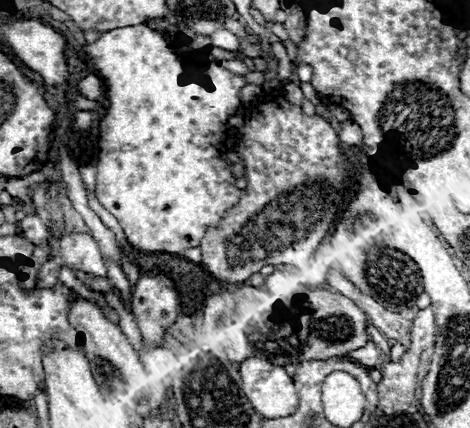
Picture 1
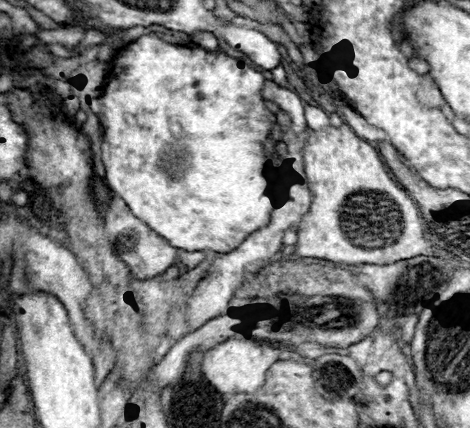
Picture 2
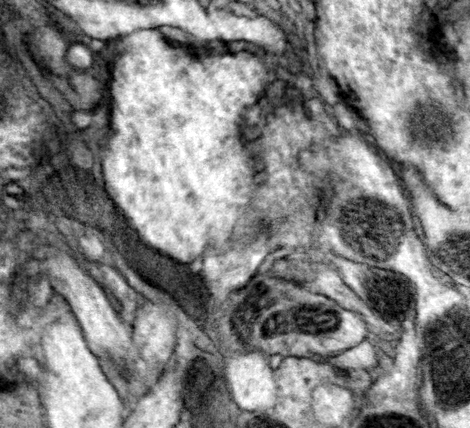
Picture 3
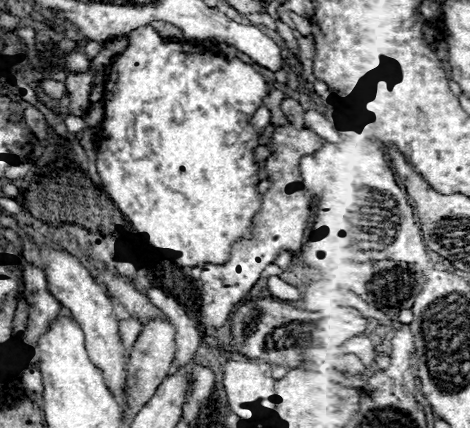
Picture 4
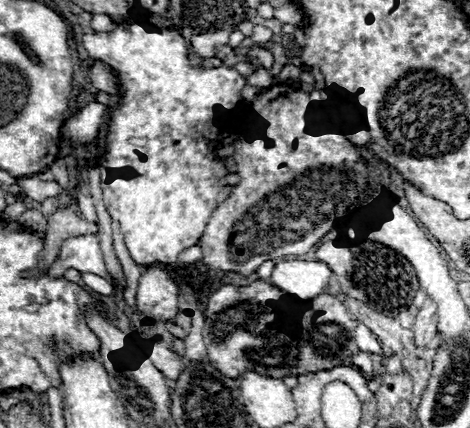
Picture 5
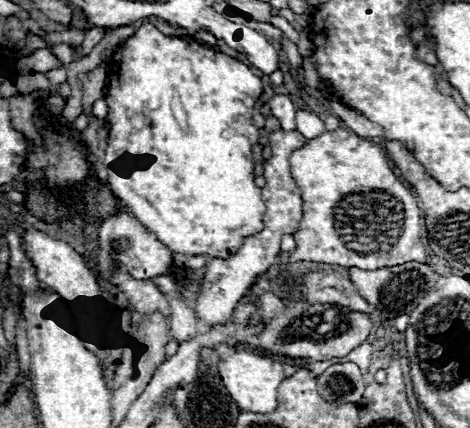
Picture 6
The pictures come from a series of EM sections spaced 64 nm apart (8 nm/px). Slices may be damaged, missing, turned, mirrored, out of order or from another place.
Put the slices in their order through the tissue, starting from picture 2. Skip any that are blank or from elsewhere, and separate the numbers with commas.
2, 6, 4, 3, 1, 5

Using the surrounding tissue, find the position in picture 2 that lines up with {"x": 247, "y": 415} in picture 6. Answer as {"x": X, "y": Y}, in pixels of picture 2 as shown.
{"x": 232, "y": 405}

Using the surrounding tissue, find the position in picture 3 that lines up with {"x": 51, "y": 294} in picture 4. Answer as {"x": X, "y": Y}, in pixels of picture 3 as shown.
{"x": 43, "y": 280}

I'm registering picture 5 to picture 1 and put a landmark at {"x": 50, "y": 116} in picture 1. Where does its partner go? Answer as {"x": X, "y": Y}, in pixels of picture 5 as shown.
{"x": 55, "y": 108}

